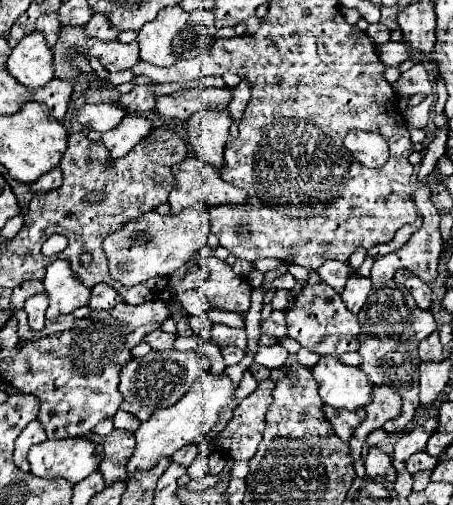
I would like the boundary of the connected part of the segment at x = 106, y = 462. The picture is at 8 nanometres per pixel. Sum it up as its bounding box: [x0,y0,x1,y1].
[99,429,135,485]

